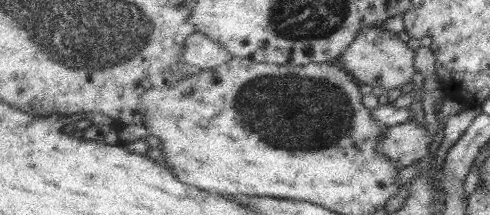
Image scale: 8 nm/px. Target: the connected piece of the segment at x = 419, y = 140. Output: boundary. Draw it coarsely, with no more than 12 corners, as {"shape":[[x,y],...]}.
{"shape":[[410,120],[388,127],[376,151],[400,168],[430,155],[430,134]]}

